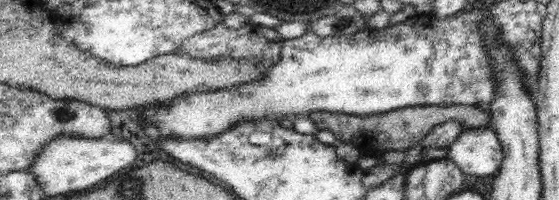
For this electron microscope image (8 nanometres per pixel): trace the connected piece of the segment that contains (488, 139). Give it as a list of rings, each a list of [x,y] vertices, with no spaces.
[[[490,126],[463,130],[447,147],[447,157],[461,168],[465,175],[498,173],[503,150],[501,142]]]

